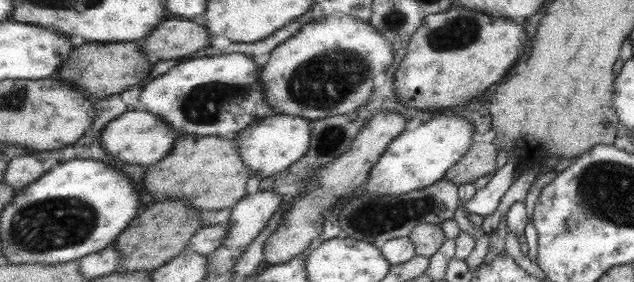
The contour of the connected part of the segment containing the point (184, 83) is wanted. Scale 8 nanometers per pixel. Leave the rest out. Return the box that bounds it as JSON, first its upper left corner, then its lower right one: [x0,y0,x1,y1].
[139,52,273,139]

